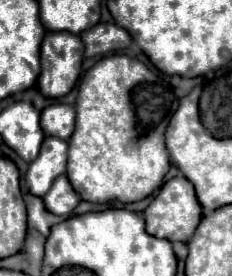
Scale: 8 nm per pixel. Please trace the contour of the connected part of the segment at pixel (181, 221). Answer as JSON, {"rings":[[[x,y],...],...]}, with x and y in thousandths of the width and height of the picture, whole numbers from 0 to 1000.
{"rings":[[[767,634],[733,656],[716,656],[690,685],[690,699],[664,714],[664,728],[629,750],[621,764],[621,793],[629,793],[629,837],[664,859],[690,866],[724,866],[724,873],[810,873],[828,859],[828,844],[845,837],[862,793],[871,793],[871,750],[845,721],[836,678],[810,649],[793,649],[793,634]]]}

